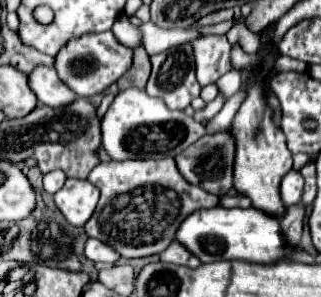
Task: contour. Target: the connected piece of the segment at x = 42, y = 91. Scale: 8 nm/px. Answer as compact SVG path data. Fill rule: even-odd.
M37 65L33 73L27 75L29 87L33 89L39 103L49 107L63 107L75 101L75 93L57 77L57 71L53 67Z

